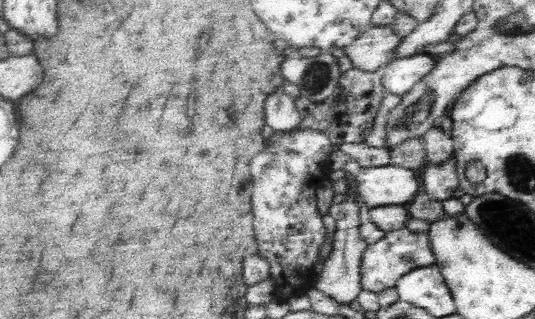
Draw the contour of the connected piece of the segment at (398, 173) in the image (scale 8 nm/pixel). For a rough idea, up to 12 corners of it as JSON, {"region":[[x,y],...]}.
{"region":[[360,168],[359,197],[372,209],[406,206],[420,190],[414,170]]}

